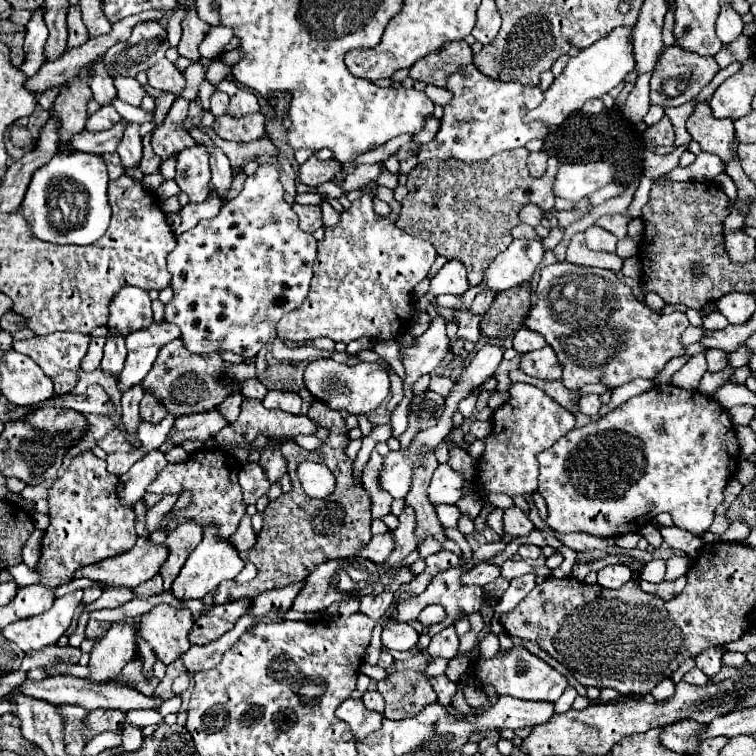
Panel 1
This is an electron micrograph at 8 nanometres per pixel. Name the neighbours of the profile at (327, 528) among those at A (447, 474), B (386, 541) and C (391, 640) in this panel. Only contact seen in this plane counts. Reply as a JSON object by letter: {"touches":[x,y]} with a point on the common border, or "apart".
{"A":"apart","B":{"touches":[366,545]},"C":"apart"}

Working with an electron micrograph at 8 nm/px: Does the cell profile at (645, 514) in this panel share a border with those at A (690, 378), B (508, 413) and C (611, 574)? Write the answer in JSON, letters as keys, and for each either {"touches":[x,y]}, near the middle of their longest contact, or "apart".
{"A":{"touches":[682,387]},"B":{"touches":[546,449]},"C":"apart"}

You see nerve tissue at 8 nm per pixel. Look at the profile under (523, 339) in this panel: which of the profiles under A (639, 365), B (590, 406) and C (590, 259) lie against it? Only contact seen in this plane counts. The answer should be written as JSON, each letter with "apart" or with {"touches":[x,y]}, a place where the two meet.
{"A":{"touches":[539,333]},"B":"apart","C":"apart"}

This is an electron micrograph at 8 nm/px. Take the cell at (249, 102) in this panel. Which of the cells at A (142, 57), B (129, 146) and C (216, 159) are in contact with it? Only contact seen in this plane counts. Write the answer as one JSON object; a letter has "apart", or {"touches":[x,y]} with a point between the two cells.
{"A":"apart","B":"apart","C":"apart"}

